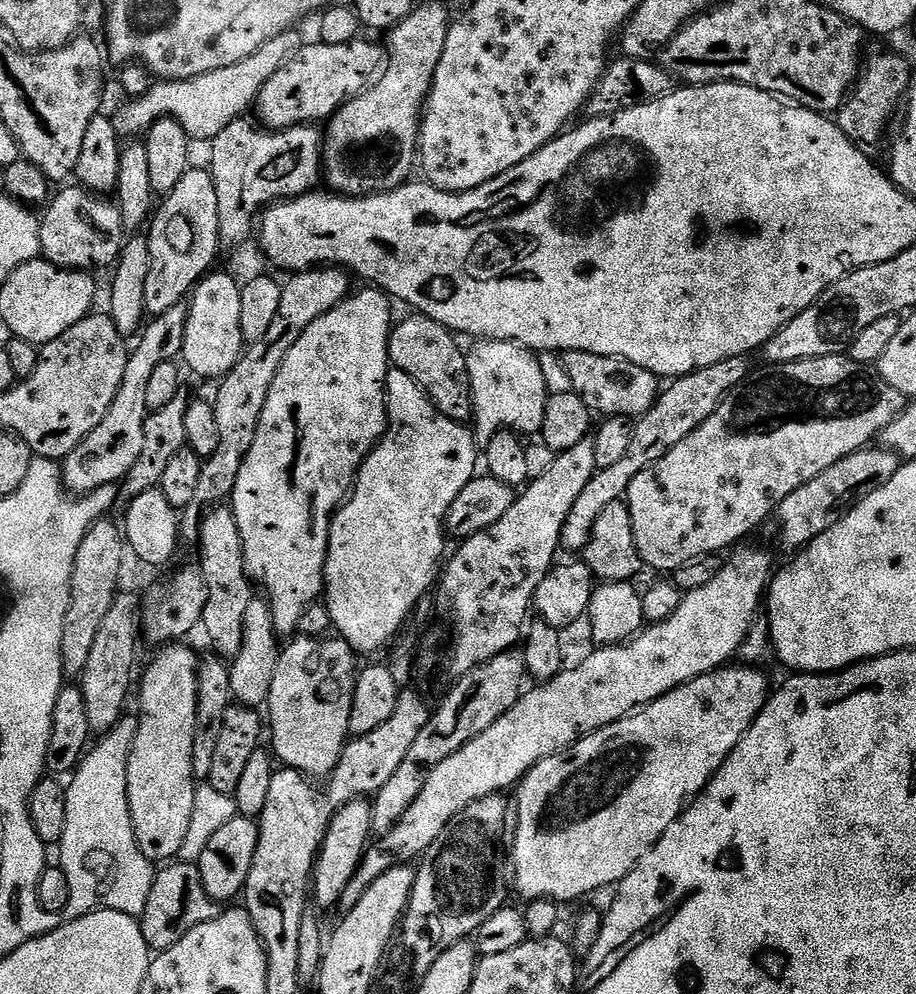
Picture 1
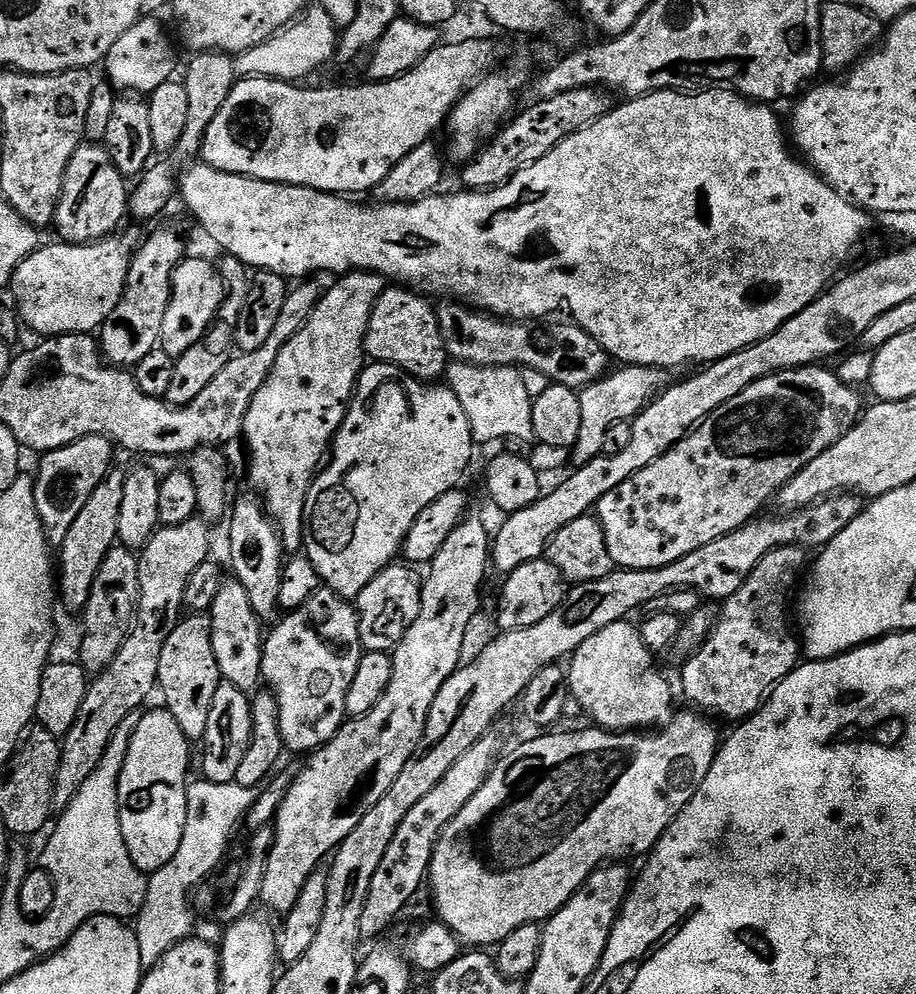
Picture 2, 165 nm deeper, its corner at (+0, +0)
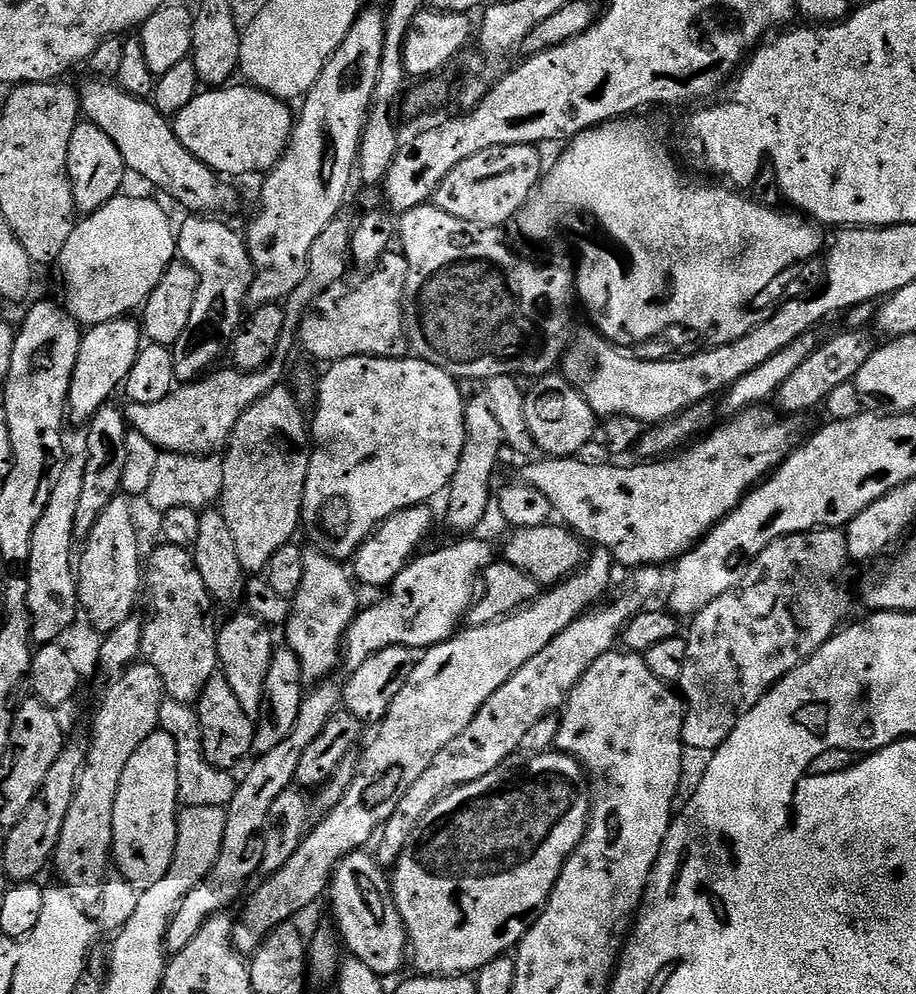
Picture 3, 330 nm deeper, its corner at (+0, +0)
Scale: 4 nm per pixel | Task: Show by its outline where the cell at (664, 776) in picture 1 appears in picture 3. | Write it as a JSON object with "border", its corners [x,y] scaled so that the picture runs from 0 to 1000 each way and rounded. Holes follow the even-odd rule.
{"border":[[[599,755],[584,759],[564,759],[558,765],[552,765],[531,783],[522,783],[522,787],[513,787],[500,791],[491,799],[487,799],[452,831],[448,843],[441,849],[437,862],[432,865],[426,877],[426,900],[432,909],[434,920],[445,937],[449,969],[454,969],[453,977],[464,982],[501,982],[503,980],[520,980],[531,968],[539,968],[539,964],[558,959],[575,940],[581,929],[590,923],[590,916],[596,911],[600,899],[611,882],[611,876],[622,859],[635,847],[638,836],[642,834],[642,811],[644,808],[644,785],[636,773],[624,761],[610,755]]]}

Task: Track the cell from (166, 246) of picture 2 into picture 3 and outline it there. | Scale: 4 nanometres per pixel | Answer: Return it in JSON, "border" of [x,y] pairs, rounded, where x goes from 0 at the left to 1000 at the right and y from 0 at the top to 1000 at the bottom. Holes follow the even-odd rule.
{"border":[[[144,320],[104,326],[88,337],[85,364],[81,368],[72,407],[72,419],[78,426],[80,423],[87,429],[95,428],[100,418],[123,401],[122,397],[129,394],[142,376],[142,368],[146,368],[146,360],[151,360],[154,349],[155,330]]]}

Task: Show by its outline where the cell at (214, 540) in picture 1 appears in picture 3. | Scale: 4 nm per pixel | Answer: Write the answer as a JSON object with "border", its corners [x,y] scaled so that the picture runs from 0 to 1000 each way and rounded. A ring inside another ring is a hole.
{"border":[[[274,618],[258,620],[239,629],[236,637],[236,653],[238,654],[239,675],[251,686],[251,694],[260,701],[264,714],[276,722],[283,720],[286,710],[286,694],[290,690],[290,678],[295,674],[295,662],[299,655],[297,648],[298,633],[287,623]]]}

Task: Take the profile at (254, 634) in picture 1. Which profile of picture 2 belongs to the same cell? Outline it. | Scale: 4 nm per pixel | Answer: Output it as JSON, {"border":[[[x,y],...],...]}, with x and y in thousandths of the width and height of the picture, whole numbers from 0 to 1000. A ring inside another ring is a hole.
{"border":[[[283,502],[262,503],[252,508],[251,523],[253,528],[249,531],[249,555],[253,558],[253,571],[255,582],[264,590],[269,590],[269,599],[273,602],[273,610],[277,610],[277,618],[284,621],[285,625],[293,626],[300,616],[303,616],[303,590],[308,590],[308,573],[312,566],[312,556],[309,547],[306,546],[306,536],[293,518],[287,506]]]}

